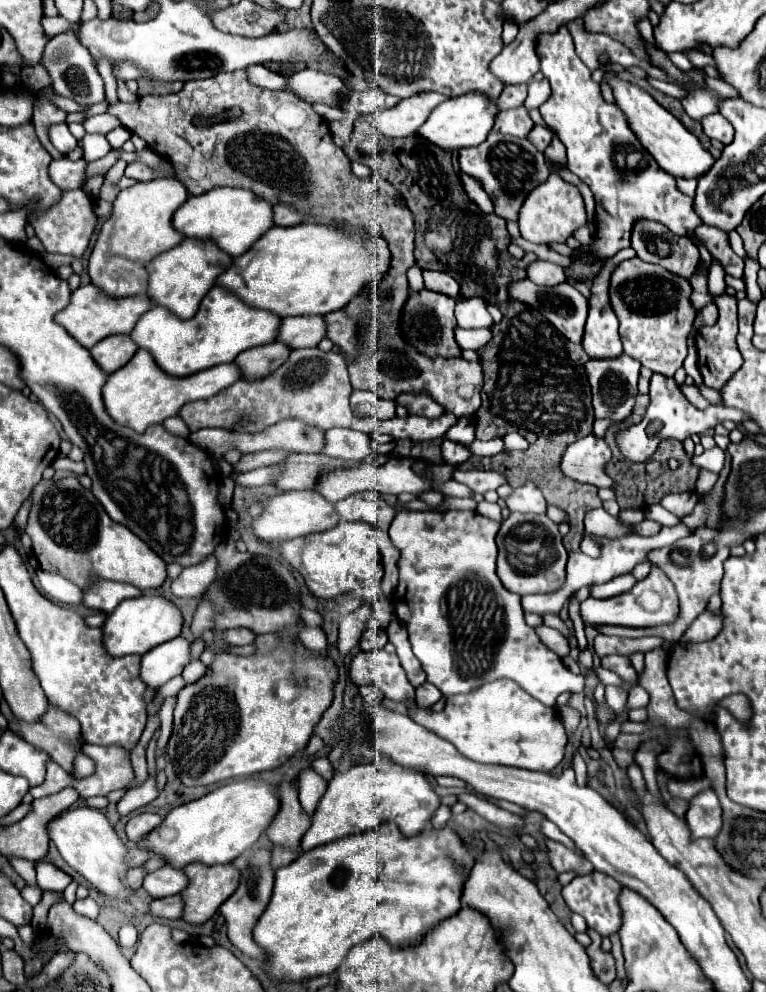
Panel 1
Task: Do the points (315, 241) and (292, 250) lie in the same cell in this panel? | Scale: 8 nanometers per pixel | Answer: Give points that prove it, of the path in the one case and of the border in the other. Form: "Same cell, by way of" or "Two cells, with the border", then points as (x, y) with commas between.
Same cell, by way of (304, 249)

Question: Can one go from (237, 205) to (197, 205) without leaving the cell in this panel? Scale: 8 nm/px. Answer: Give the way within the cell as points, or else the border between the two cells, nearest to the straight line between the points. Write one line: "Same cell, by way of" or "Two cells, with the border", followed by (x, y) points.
Same cell, by way of (217, 205)

